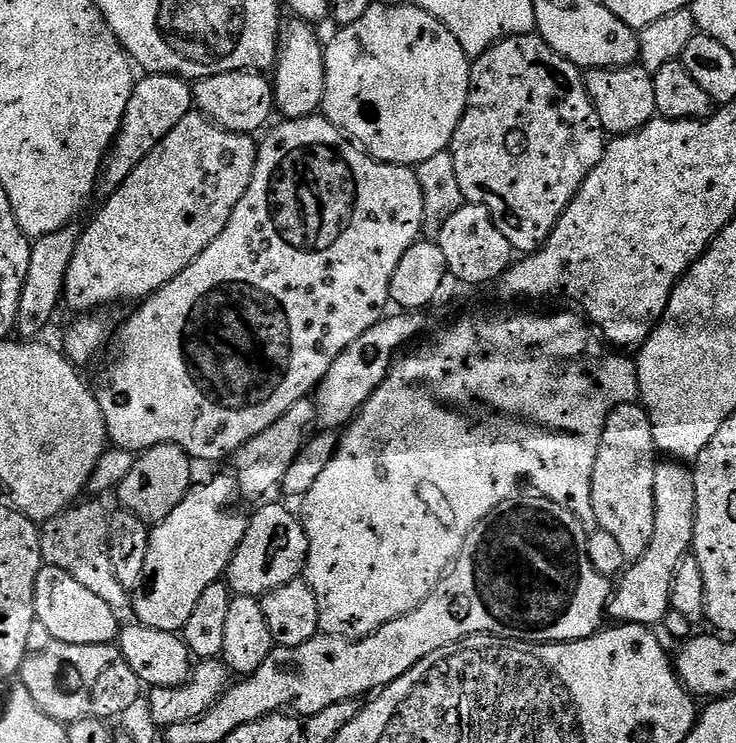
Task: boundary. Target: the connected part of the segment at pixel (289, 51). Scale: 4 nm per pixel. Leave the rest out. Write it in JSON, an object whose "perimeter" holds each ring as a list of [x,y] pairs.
{"perimeter":[[[292,18],[289,21],[280,29],[280,47],[274,65],[274,108],[283,119],[297,120],[321,111],[326,86],[325,45],[322,40],[320,44],[316,37],[317,29],[307,20]]]}

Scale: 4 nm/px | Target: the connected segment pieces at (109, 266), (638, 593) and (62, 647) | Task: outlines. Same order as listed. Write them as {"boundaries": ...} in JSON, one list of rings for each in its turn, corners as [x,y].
{"boundaries":[[[[198,110],[188,112],[186,118],[182,118],[182,122],[178,122],[178,126],[174,126],[174,130],[170,130],[170,134],[166,134],[166,138],[162,138],[162,142],[158,142],[158,146],[154,146],[154,150],[150,150],[150,154],[133,170],[130,178],[126,178],[126,182],[122,182],[120,189],[105,199],[108,201],[105,202],[104,209],[93,218],[92,225],[81,231],[80,240],[76,243],[76,249],[70,258],[70,266],[66,270],[63,303],[69,304],[74,311],[80,312],[76,314],[92,314],[100,310],[103,304],[112,304],[115,300],[143,301],[162,286],[166,286],[166,282],[178,278],[178,274],[182,274],[182,270],[186,270],[186,266],[190,266],[190,262],[197,260],[202,254],[202,250],[206,250],[206,246],[210,246],[210,242],[214,242],[214,238],[218,238],[218,234],[222,234],[222,230],[226,230],[226,222],[230,222],[230,218],[234,214],[234,206],[238,206],[238,202],[242,202],[242,194],[246,194],[246,190],[254,178],[257,151],[257,141],[251,135],[219,128],[214,121]]],[[[671,458],[657,463],[654,474],[654,538],[650,538],[646,554],[631,561],[615,585],[606,609],[611,619],[613,616],[613,621],[645,626],[663,625],[664,615],[672,606],[674,574],[692,550],[695,521],[696,495],[692,468]]],[[[53,642],[46,650],[29,655],[18,678],[30,690],[38,710],[65,726],[86,718],[107,721],[108,716],[134,707],[142,691],[138,674],[130,670],[130,662],[115,643],[74,646]]]]}

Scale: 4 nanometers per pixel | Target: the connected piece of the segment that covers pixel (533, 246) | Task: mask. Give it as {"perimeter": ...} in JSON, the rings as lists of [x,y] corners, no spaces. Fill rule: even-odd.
{"perimeter":[[[538,34],[507,36],[505,40],[499,40],[490,50],[486,50],[481,56],[472,60],[468,105],[462,114],[462,122],[458,122],[458,130],[454,130],[450,153],[465,201],[478,206],[486,206],[486,210],[490,210],[490,218],[494,218],[494,226],[498,226],[498,230],[502,230],[502,234],[506,234],[506,242],[510,242],[510,246],[517,253],[536,252],[544,245],[546,238],[550,238],[558,218],[562,218],[566,206],[570,206],[570,202],[578,194],[582,182],[586,182],[590,170],[594,170],[594,166],[598,166],[598,162],[602,162],[605,143],[606,133],[598,118],[598,110],[588,96],[581,69],[558,55]]]}

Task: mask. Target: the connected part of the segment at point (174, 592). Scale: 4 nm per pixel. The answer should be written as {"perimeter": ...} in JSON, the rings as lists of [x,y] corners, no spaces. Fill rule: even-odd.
{"perimeter":[[[228,474],[228,476],[216,476],[213,480],[204,480],[193,483],[189,488],[188,493],[182,498],[182,502],[178,502],[178,506],[174,506],[174,510],[170,510],[170,514],[166,514],[164,520],[155,521],[150,528],[150,550],[146,550],[146,570],[144,571],[144,585],[140,587],[140,591],[135,593],[130,600],[130,608],[134,613],[136,611],[135,619],[139,623],[144,624],[147,628],[154,630],[166,630],[167,632],[174,632],[177,634],[183,633],[186,622],[190,622],[190,614],[194,614],[194,606],[198,606],[198,602],[202,598],[202,594],[206,594],[206,590],[210,590],[212,584],[221,583],[222,577],[227,573],[230,562],[234,558],[234,554],[238,550],[238,546],[242,546],[242,540],[246,538],[246,530],[248,529],[250,520],[247,515],[243,516],[240,512],[235,512],[232,507],[238,501],[238,485],[236,483],[235,475]]]}

